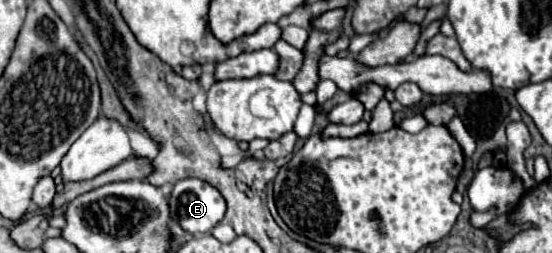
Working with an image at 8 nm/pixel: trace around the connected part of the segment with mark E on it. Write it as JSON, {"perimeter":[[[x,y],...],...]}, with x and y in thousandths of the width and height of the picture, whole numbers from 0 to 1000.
{"perimeter":[[[330,708],[312,739],[308,834],[341,921],[377,921],[409,842],[409,794],[391,739],[366,708]]]}

